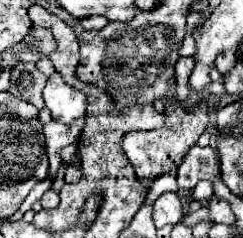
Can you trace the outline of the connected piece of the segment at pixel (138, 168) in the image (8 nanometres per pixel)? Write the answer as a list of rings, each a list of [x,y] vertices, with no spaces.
[[[167,98],[167,100],[163,100],[163,104],[165,104],[165,108],[163,108],[165,126],[161,126],[157,130],[149,130],[149,132],[133,130],[133,132],[127,132],[121,140],[121,148],[125,150],[129,162],[133,164],[137,178],[141,182],[145,182],[147,190],[153,186],[153,182],[159,176],[173,172],[181,166],[181,158],[185,158],[187,150],[193,144],[197,144],[197,138],[207,130],[207,124],[209,124],[205,100],[199,100],[193,106],[185,106],[183,102],[179,102],[175,98]]]

